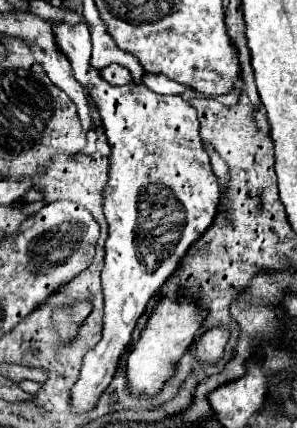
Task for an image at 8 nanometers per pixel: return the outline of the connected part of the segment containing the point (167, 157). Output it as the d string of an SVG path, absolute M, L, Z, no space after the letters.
M55 23L55 39L67 55L75 79L99 109L111 147L109 183L103 209L109 223L105 267L101 271L105 315L101 341L85 355L77 383L71 387L71 411L93 409L111 383L117 361L131 343L131 333L149 299L179 267L179 261L209 227L219 209L219 183L199 137L195 109L175 95L157 95L145 85L111 85L91 67L91 35L85 23Z

